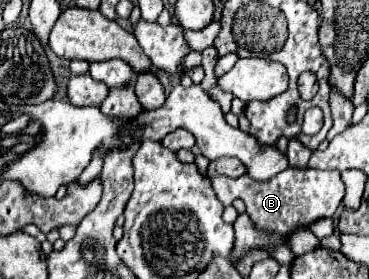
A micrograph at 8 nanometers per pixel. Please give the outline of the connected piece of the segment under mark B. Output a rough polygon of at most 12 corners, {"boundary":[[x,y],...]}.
{"boundary":[[288,168],[266,182],[216,176],[224,206],[242,198],[258,228],[288,238],[332,218],[338,170]]}

